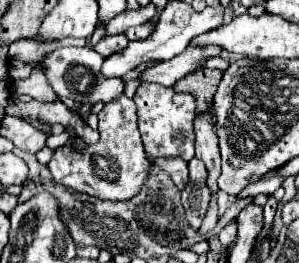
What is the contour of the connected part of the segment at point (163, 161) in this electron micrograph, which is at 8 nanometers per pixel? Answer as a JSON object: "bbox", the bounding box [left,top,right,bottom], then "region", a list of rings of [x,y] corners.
{"bbox":[151,158,189,190],"region":[[[153,158],[151,164],[159,166],[161,170],[165,170],[171,180],[175,182],[177,190],[183,190],[187,186],[187,178],[189,178],[189,170],[187,170],[187,162],[181,158]]]}

